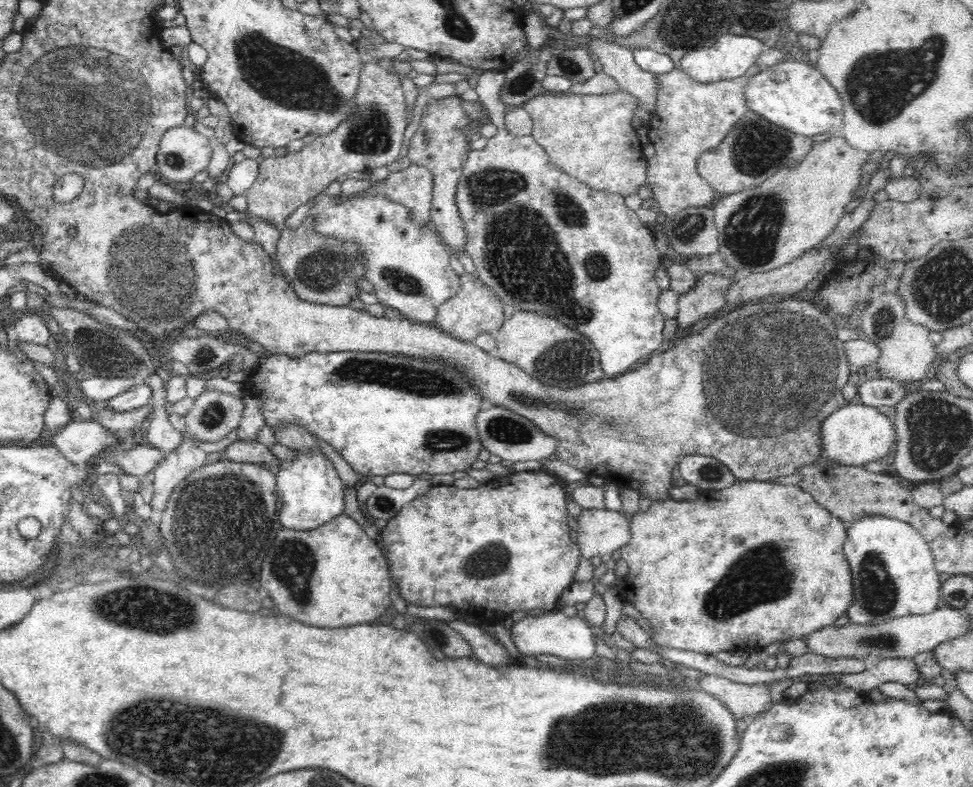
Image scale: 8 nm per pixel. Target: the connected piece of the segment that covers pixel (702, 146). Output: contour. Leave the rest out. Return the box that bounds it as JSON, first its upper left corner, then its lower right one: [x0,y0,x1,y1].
[646,68,749,218]

